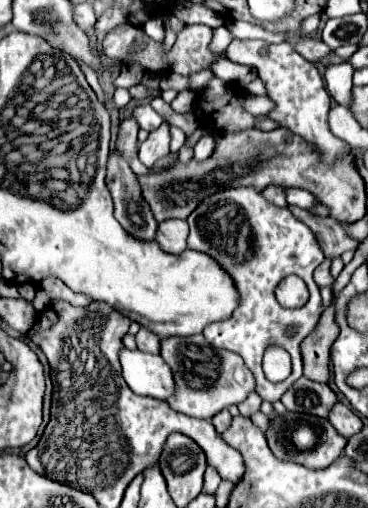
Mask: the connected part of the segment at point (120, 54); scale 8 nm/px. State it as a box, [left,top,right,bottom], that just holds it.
[102,24,224,76]

